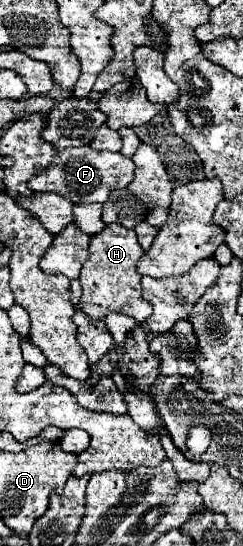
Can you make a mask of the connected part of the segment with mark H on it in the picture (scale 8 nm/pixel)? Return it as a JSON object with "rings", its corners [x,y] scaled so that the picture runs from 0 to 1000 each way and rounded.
{"rings":[[[481,408],[440,412],[416,427],[374,434],[366,463],[374,471],[325,504],[342,526],[325,566],[383,584],[424,584],[440,570],[481,570],[547,581],[564,592],[588,592],[621,573],[621,559],[580,544],[580,504],[564,500],[564,478],[588,467],[588,456],[564,441],[564,427]]]}

